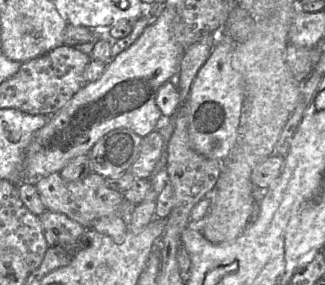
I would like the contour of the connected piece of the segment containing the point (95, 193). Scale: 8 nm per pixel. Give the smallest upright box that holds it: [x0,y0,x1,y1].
[35,172,125,228]

